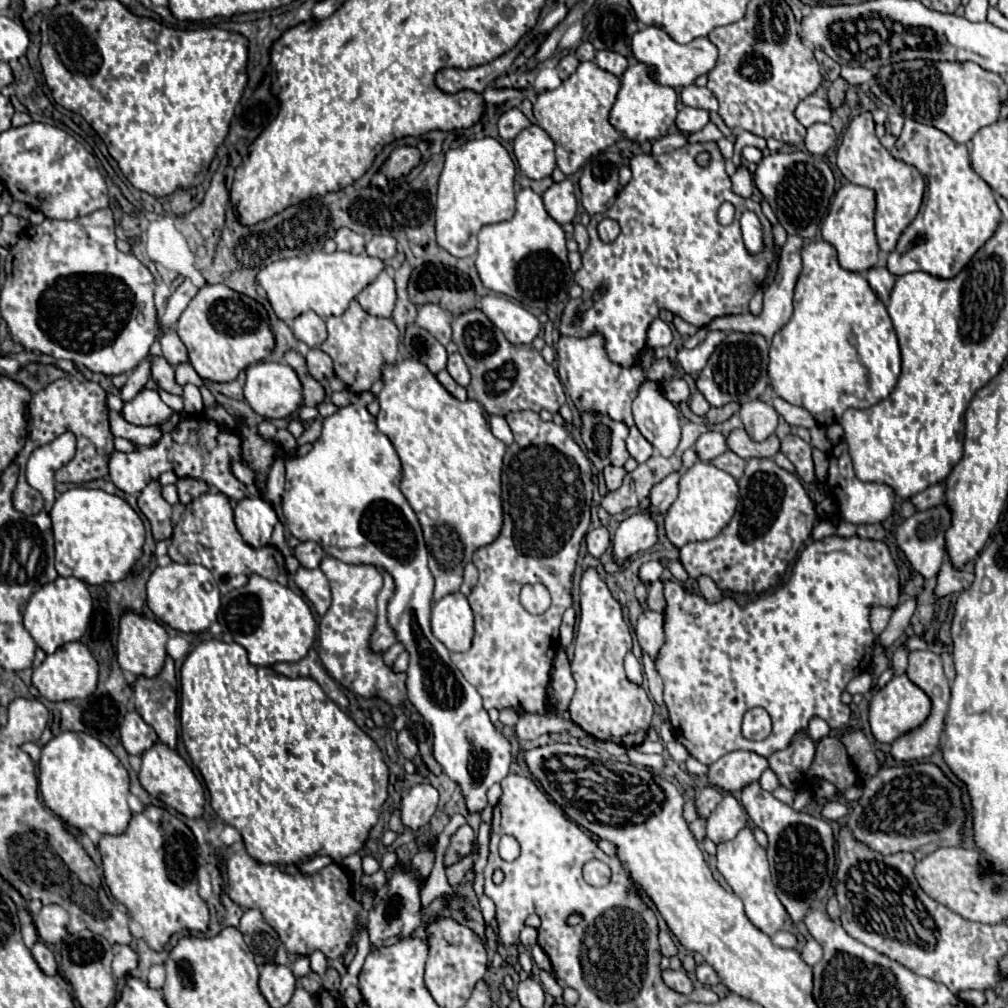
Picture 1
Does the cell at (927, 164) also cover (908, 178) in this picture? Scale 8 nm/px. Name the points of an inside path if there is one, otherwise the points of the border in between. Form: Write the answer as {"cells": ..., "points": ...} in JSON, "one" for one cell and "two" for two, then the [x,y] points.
{"cells":"two","points":[[902,233],[908,227],[908,224],[916,218],[919,211],[921,211],[924,198],[926,198],[927,184],[916,167],[892,156],[890,151]]}

